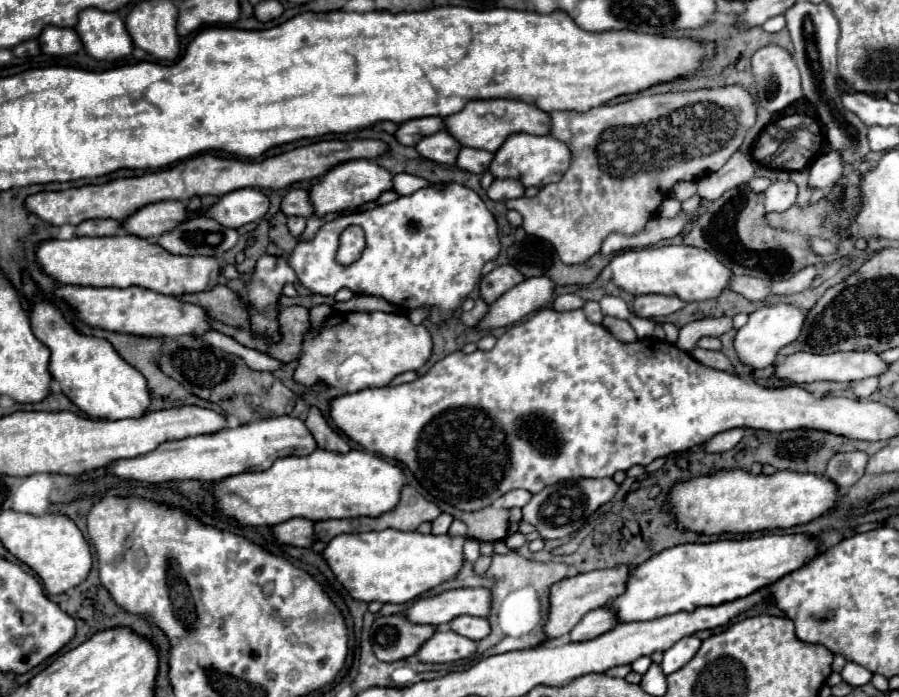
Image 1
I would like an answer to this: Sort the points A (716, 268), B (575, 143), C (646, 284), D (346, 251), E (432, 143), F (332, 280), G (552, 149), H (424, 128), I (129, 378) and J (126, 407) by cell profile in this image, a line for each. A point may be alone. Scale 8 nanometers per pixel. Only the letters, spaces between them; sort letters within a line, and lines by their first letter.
A C
B
D
E
F
G
H
I J

